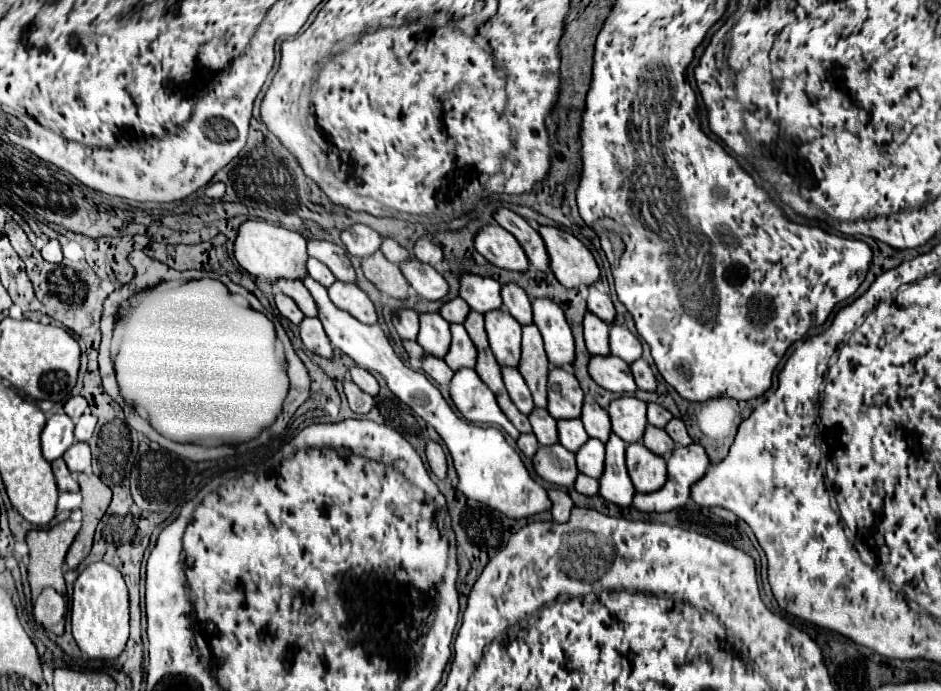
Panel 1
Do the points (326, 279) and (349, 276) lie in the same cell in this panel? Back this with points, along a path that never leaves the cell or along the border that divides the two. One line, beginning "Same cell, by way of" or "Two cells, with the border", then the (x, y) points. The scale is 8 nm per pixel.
Two cells, with the border (310, 257), (316, 258), (320, 260), (320, 263), (325, 264), (328, 271), (335, 275), (336, 281)

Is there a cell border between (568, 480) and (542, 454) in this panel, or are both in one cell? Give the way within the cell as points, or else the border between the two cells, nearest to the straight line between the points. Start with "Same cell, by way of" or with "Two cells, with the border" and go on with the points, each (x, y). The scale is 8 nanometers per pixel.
Same cell, by way of (551, 471)

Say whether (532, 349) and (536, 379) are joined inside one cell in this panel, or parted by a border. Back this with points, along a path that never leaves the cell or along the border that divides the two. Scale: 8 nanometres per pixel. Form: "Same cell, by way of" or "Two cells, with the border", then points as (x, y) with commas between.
Same cell, by way of (533, 365)

